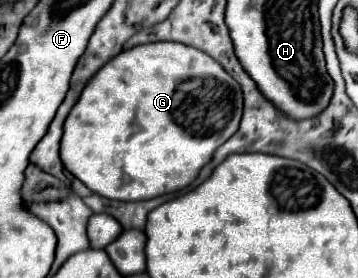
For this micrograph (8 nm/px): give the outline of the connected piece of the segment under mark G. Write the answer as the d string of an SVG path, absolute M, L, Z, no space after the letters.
M150 42L150 44L134 46L130 50L120 52L108 64L104 64L100 68L100 72L96 72L96 76L92 76L92 80L86 84L84 92L80 94L78 102L72 106L72 112L68 114L68 118L64 122L64 136L62 136L62 142L60 142L60 160L62 160L64 168L74 178L78 178L86 188L90 188L92 192L96 192L96 194L100 194L108 200L122 200L122 202L150 200L150 198L156 198L156 196L162 196L162 194L182 190L188 184L192 184L196 180L198 172L202 170L202 166L208 164L208 160L212 158L216 148L222 146L238 130L240 118L242 118L242 90L240 90L240 84L214 58L210 58L202 50L196 50L196 48L180 44L180 42Z

